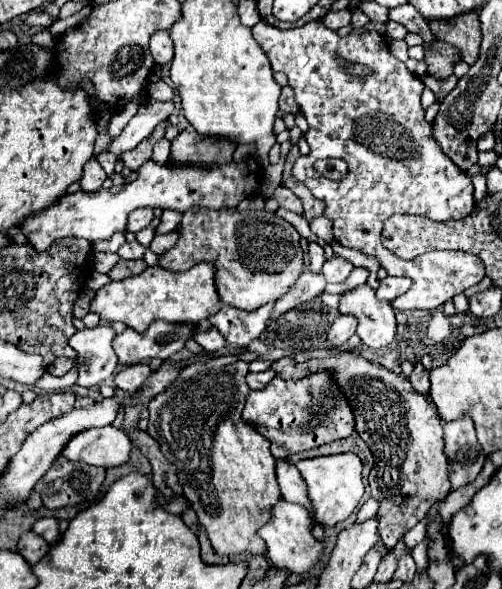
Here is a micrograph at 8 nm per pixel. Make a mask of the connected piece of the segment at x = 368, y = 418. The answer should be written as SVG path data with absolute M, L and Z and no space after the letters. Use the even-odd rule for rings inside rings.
M342 352L332 358L320 358L320 360L308 360L304 364L294 364L292 358L284 358L278 362L272 362L272 370L284 378L284 380L300 380L314 372L328 370L332 374L332 382L344 392L356 420L356 432L358 436L368 444L370 452L374 454L374 466L370 472L370 492L372 498L378 500L380 508L376 512L378 520L378 534L380 540L386 544L386 548L394 548L394 544L420 520L426 518L428 510L436 500L444 500L450 492L450 478L448 478L448 458L444 454L444 430L442 430L442 418L436 412L436 406L430 402L426 394L420 394L412 388L410 380L402 374L394 374L392 370L386 370L380 364L370 362L362 354L354 352ZM388 388L410 388L410 394L388 394Z

